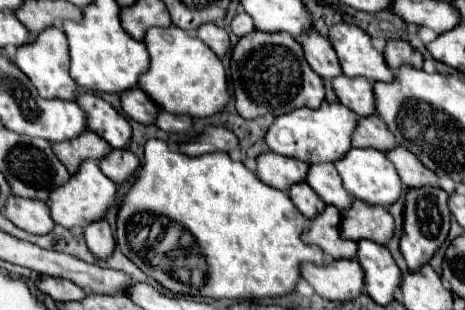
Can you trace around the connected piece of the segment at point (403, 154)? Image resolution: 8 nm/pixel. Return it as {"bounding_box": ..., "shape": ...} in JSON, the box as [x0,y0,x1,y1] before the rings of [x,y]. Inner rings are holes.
{"bounding_box":[387,147,439,189],"shape":[[[397,147],[395,151],[389,151],[387,157],[395,165],[395,169],[407,189],[417,189],[417,187],[425,187],[425,185],[439,187],[437,175],[433,171],[427,171],[427,167],[423,167],[423,163],[419,163],[419,159],[415,159],[415,155],[411,155],[411,151],[407,151],[405,147]]]}

